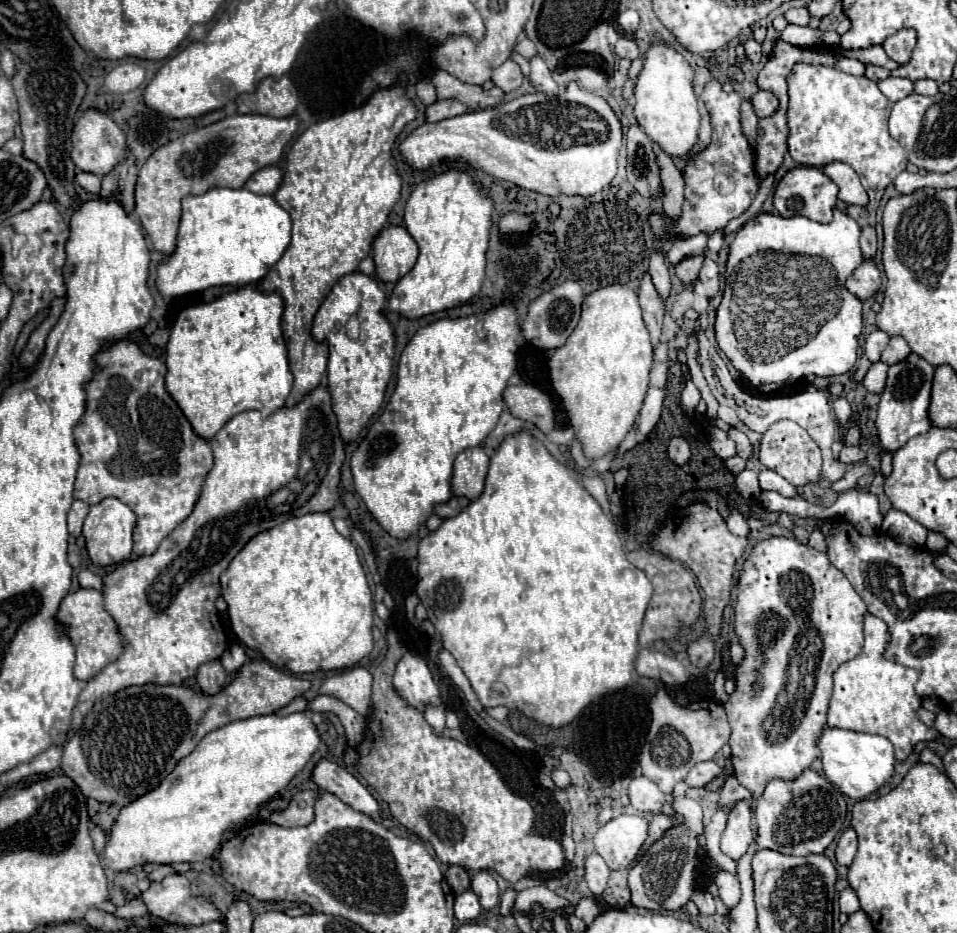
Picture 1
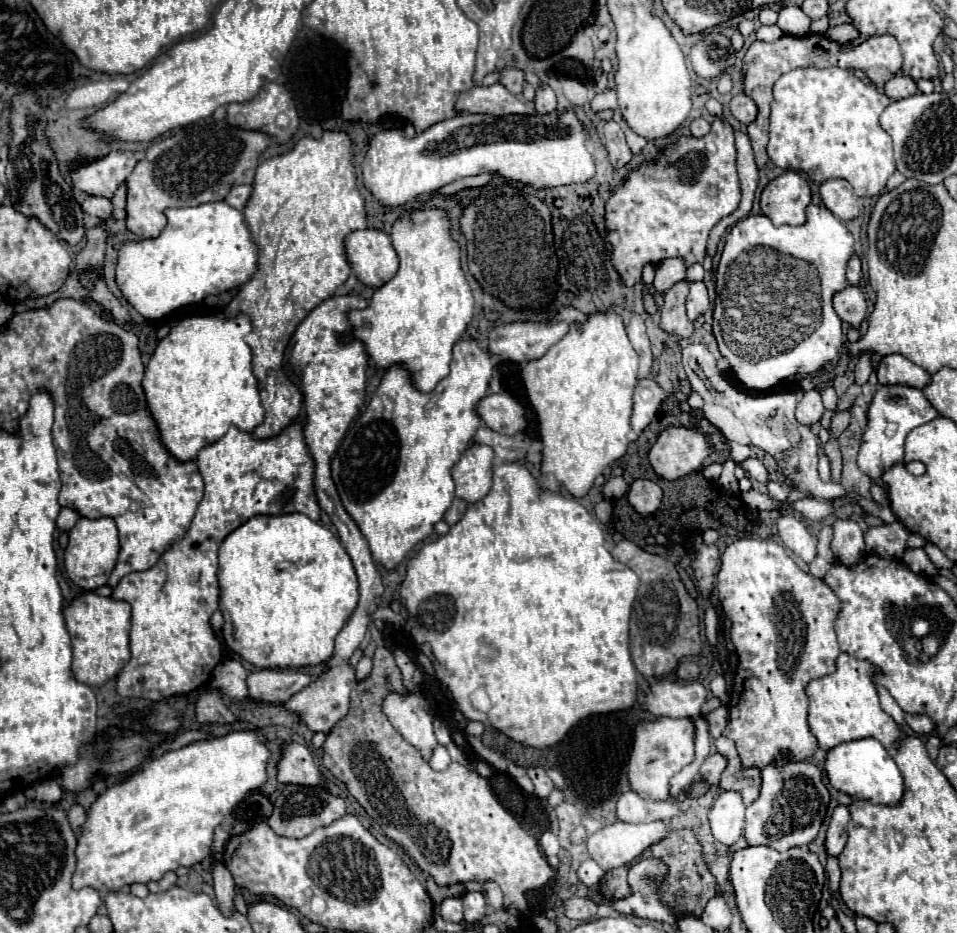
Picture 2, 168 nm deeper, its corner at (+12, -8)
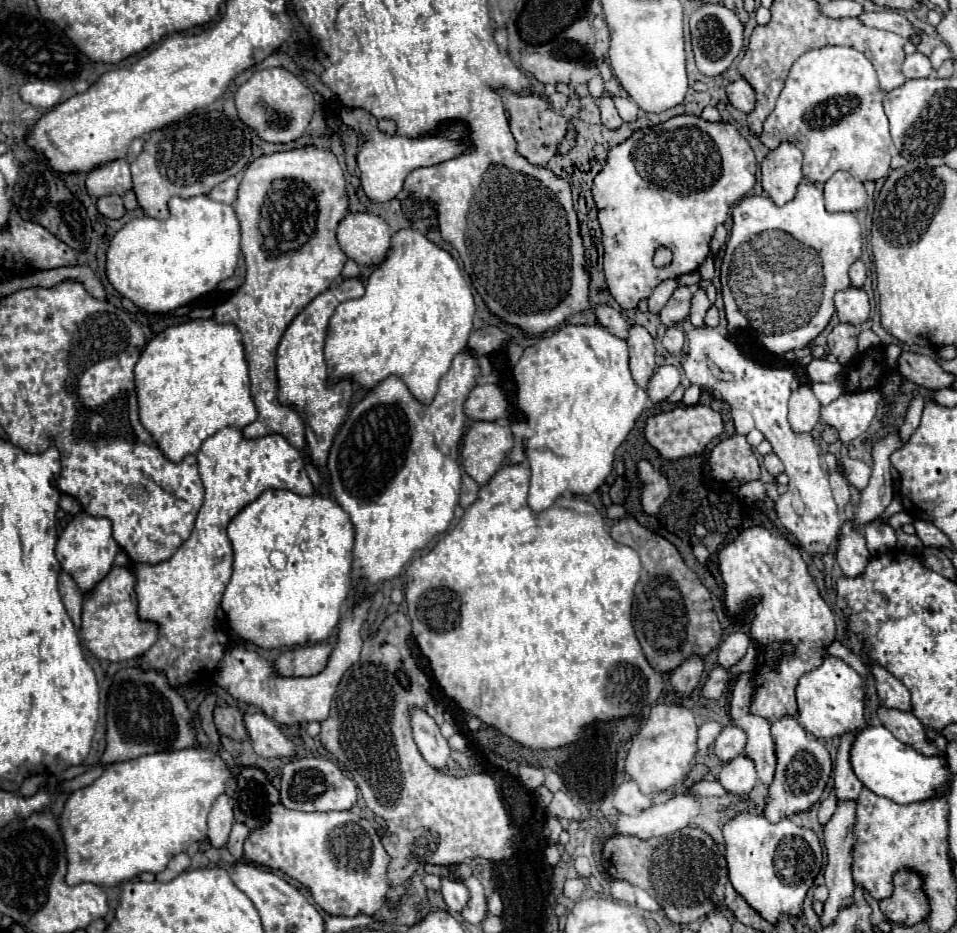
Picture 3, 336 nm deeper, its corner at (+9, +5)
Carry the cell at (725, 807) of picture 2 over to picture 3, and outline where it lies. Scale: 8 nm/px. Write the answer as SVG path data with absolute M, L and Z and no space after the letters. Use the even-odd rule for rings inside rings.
M739 755L737 759L725 763L719 771L717 781L723 785L723 789L729 795L735 797L745 797L749 795L749 791L755 787L757 783L757 773L755 773L755 765L749 757Z

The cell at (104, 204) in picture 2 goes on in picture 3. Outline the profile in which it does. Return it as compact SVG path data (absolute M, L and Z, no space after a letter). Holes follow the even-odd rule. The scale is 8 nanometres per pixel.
M105 195L97 199L97 209L101 215L109 217L109 219L119 219L125 215L125 207L123 207L123 199L119 195Z

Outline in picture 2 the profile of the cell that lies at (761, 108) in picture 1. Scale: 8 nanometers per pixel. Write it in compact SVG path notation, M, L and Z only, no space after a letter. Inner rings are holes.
M736 94L736 96L732 98L732 102L730 102L730 112L732 112L732 116L734 116L736 120L740 120L742 124L750 124L750 122L754 122L758 108L756 108L754 100L748 98L746 94Z

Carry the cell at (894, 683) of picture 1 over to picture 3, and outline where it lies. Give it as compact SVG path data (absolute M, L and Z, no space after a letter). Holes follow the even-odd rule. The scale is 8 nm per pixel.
M827 657L817 669L805 673L797 685L797 705L799 723L805 731L817 739L841 737L841 733L857 733L867 727L865 721L865 699L867 687L859 673L847 665L843 659Z

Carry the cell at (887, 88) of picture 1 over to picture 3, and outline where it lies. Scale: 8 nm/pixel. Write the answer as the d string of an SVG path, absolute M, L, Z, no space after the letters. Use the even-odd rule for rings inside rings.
M915 51L913 55L909 55L909 57L905 57L905 61L903 61L903 75L907 77L907 79L921 79L921 77L931 77L935 71L931 69L931 63L929 63L929 59L923 55L923 53L919 53L919 51Z

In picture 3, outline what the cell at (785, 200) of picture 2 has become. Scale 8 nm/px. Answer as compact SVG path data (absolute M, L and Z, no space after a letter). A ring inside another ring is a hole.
M781 143L763 159L761 163L763 191L771 197L775 205L785 205L795 197L797 185L803 179L801 163L803 153L791 143Z

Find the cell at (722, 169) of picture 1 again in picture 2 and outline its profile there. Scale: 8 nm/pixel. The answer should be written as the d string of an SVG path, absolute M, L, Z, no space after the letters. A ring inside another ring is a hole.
M716 118L716 122L712 124L712 130L702 136L702 138L678 138L676 140L676 152L666 152L666 148L656 156L656 160L648 160L648 162L642 162L636 170L632 170L630 174L624 176L624 182L620 186L616 186L612 190L612 196L606 200L606 238L610 242L610 260L612 260L612 266L614 270L618 272L620 276L620 282L628 288L632 288L636 282L640 282L642 278L642 268L644 264L660 264L662 260L666 258L682 258L686 262L686 266L692 266L696 262L702 262L704 256L706 256L706 240L708 240L708 234L712 230L714 224L718 224L724 216L732 214L740 204L740 180L738 180L738 172L736 172L736 146L734 146L734 132L732 128L722 120L722 118ZM682 154L710 154L706 158L682 158Z

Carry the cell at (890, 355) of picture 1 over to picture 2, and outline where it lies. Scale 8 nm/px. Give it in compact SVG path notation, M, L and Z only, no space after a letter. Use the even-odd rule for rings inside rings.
M888 354L882 358L880 368L878 368L878 380L880 384L902 384L902 386L910 386L910 388L926 388L930 384L930 374L912 364L910 360L906 360L902 354Z

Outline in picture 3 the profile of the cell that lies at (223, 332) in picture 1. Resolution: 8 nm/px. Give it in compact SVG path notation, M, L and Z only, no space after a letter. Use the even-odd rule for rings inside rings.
M195 319L161 331L147 343L145 351L141 353L141 359L135 365L135 383L139 419L143 427L153 435L165 457L173 463L179 463L185 455L197 453L201 443L213 433L225 427L243 429L245 425L257 419L257 409L251 397L245 347L241 331L233 323L217 323L215 319Z

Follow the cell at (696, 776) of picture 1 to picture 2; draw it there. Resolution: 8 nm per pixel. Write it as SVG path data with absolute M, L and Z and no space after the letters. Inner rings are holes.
M714 752L714 754L710 754L710 756L706 758L706 762L702 764L700 776L702 776L706 782L710 782L710 784L718 784L718 782L720 782L720 776L722 776L722 772L724 772L724 768L726 768L726 764L728 764L728 760L726 760L720 752Z

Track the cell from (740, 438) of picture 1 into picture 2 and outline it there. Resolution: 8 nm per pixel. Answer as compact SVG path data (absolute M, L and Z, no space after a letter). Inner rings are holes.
M748 458L748 460L744 460L744 462L742 462L742 466L744 466L744 470L746 470L748 478L754 478L754 480L758 480L758 482L768 484L770 474L768 474L766 466L764 466L760 460L756 460L756 458L754 458L754 460L752 460L752 458Z

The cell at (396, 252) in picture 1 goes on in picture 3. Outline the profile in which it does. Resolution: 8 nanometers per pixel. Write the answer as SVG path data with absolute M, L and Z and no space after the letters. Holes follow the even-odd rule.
M349 213L337 229L339 247L359 265L377 267L391 251L389 225L373 213Z

